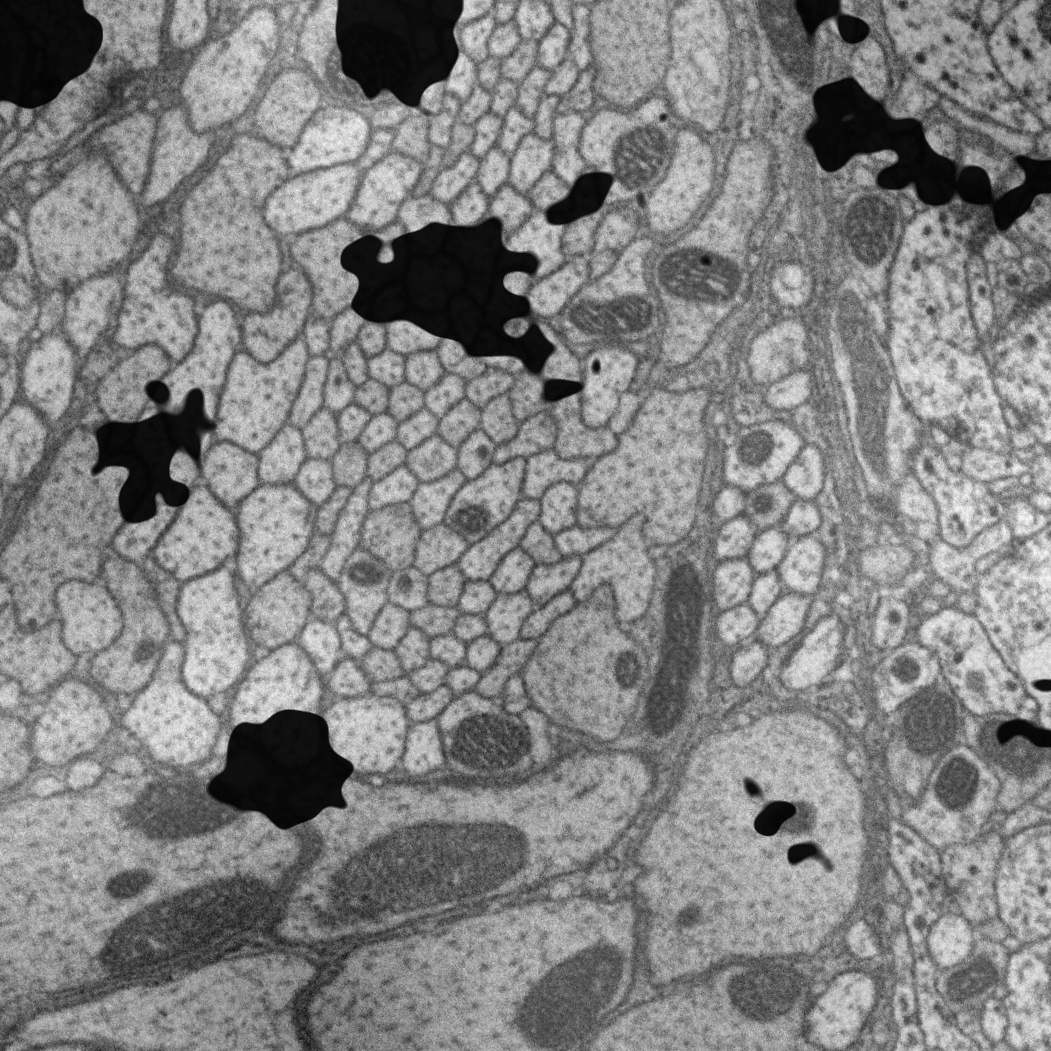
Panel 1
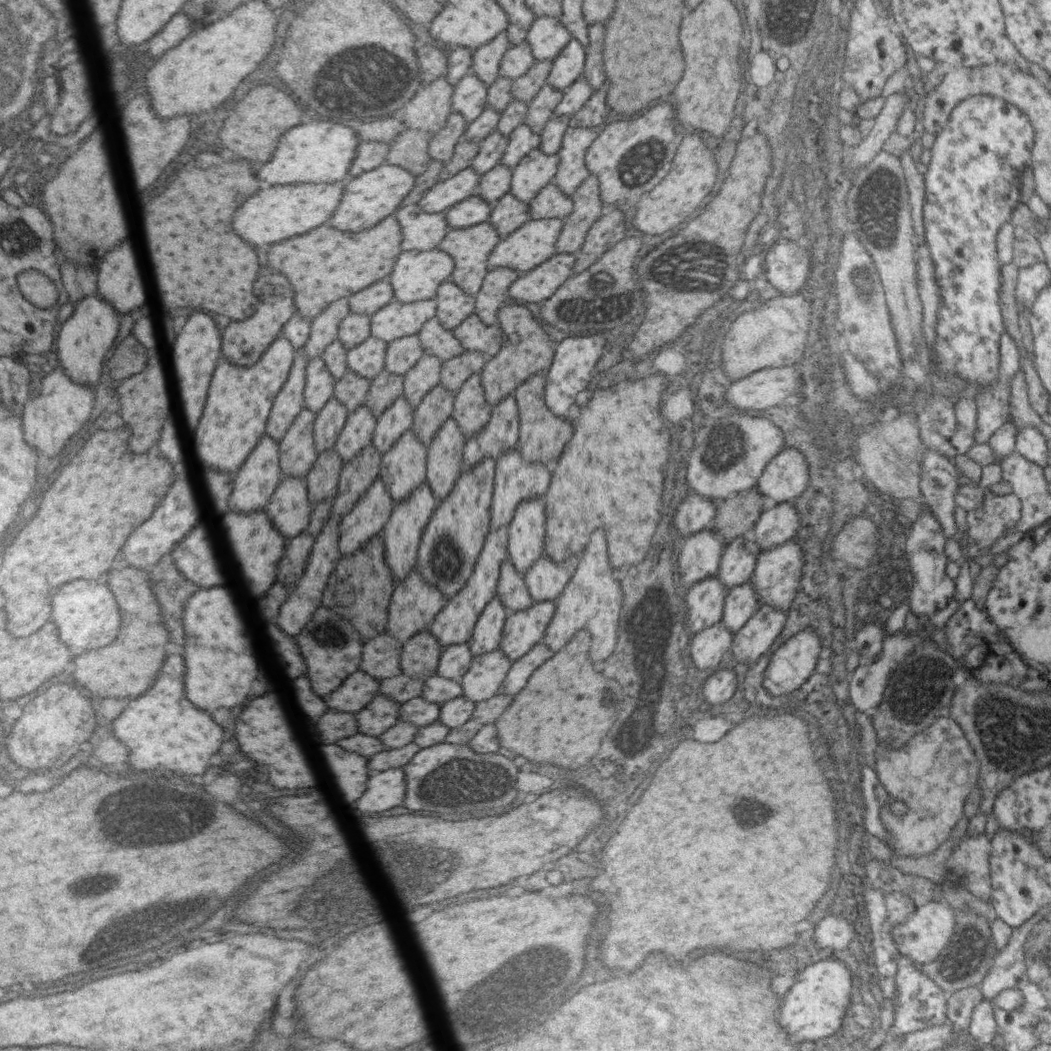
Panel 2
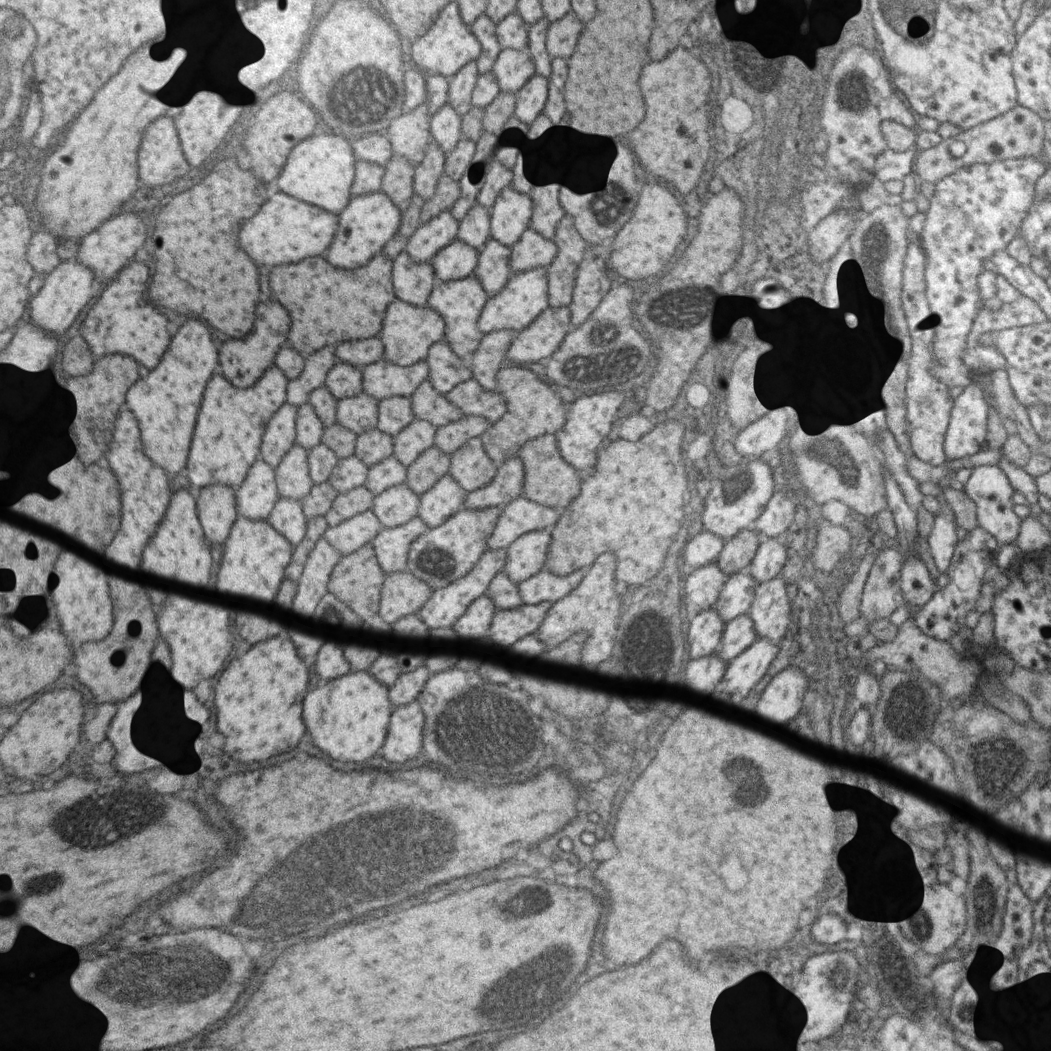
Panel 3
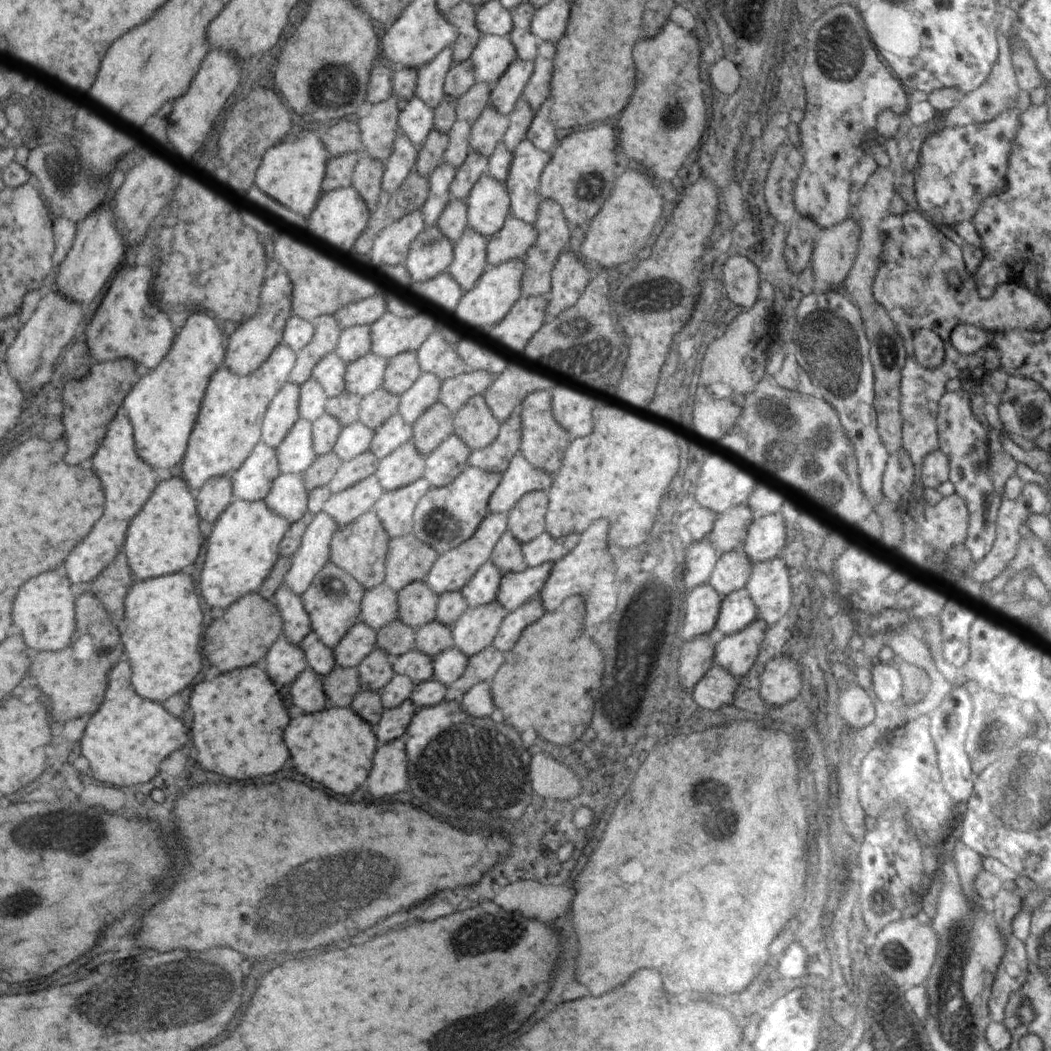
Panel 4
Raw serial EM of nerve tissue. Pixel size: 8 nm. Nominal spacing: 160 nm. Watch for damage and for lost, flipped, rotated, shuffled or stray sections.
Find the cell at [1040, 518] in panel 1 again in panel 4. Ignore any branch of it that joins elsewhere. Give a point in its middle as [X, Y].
[964, 442]

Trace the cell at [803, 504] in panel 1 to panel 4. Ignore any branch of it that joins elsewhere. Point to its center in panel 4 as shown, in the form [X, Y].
[765, 538]

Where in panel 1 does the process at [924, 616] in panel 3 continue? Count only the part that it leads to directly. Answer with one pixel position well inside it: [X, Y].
[965, 506]

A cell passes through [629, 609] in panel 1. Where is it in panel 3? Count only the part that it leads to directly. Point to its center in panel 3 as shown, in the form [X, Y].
[592, 608]

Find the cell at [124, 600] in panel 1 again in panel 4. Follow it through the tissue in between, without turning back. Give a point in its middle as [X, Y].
[75, 679]

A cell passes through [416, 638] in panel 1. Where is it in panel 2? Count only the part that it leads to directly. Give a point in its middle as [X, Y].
[380, 716]

